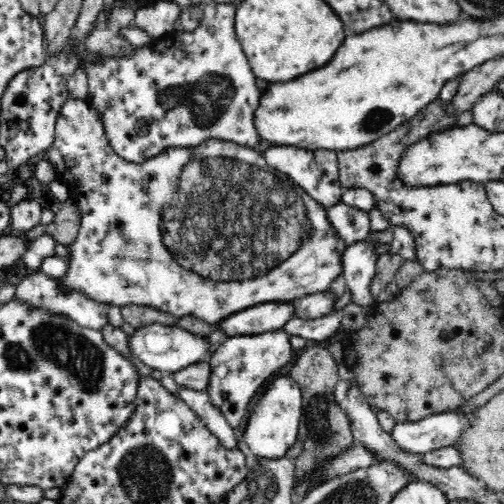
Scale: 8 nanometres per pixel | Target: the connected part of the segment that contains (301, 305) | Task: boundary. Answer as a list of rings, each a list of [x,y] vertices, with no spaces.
[[[330,289],[306,295],[296,299],[295,302],[296,312],[294,312],[294,316],[304,319],[326,318],[326,316],[340,313],[338,296]]]

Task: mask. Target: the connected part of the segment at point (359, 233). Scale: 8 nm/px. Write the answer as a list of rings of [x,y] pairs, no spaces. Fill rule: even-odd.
[[[342,201],[325,209],[337,240],[346,247],[363,242],[370,234],[368,212],[346,205]]]

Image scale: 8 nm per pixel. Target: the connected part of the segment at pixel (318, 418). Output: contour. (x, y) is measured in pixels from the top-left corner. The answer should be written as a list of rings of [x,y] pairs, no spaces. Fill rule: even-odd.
[[[309,343],[294,360],[294,365],[289,375],[300,385],[302,389],[302,418],[298,428],[298,442],[303,447],[302,454],[296,458],[296,471],[294,472],[294,484],[306,476],[308,472],[316,468],[320,462],[324,462],[330,456],[340,454],[342,450],[348,450],[354,442],[351,433],[351,422],[342,406],[335,403],[333,394],[338,378],[338,365],[328,349]]]

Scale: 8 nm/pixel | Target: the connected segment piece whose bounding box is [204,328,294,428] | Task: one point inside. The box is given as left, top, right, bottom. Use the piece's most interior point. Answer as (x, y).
(240, 366)

